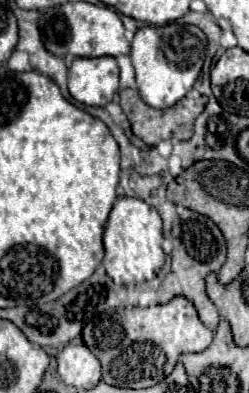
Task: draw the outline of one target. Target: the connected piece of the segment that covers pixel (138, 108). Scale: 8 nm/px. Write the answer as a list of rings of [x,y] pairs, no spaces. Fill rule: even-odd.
[[[126,88],[126,90],[122,90],[120,92],[120,106],[122,106],[122,110],[124,110],[124,114],[126,114],[126,118],[130,120],[130,124],[132,124],[132,132],[134,132],[134,136],[138,136],[138,138],[142,138],[144,140],[144,144],[146,146],[156,146],[158,142],[162,142],[162,140],[168,140],[168,138],[172,138],[172,136],[178,136],[180,140],[186,140],[186,138],[190,138],[192,136],[192,126],[194,126],[194,120],[198,118],[198,114],[204,110],[204,106],[206,106],[206,102],[208,102],[208,98],[206,96],[202,96],[202,98],[190,98],[190,96],[186,96],[186,98],[182,98],[180,102],[176,102],[172,108],[166,108],[166,110],[156,110],[156,108],[152,108],[152,106],[148,106],[148,104],[144,104],[142,100],[140,100],[140,94],[138,94],[138,90],[132,90],[132,88]]]

